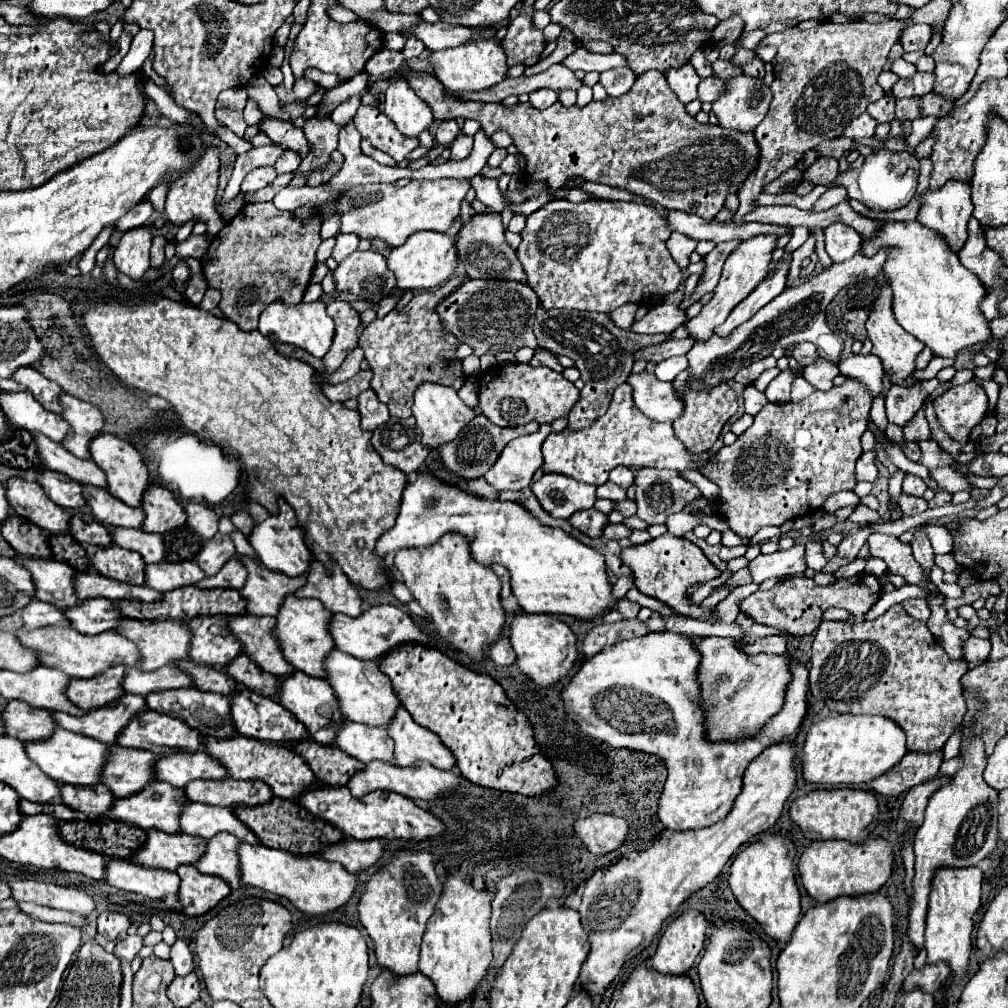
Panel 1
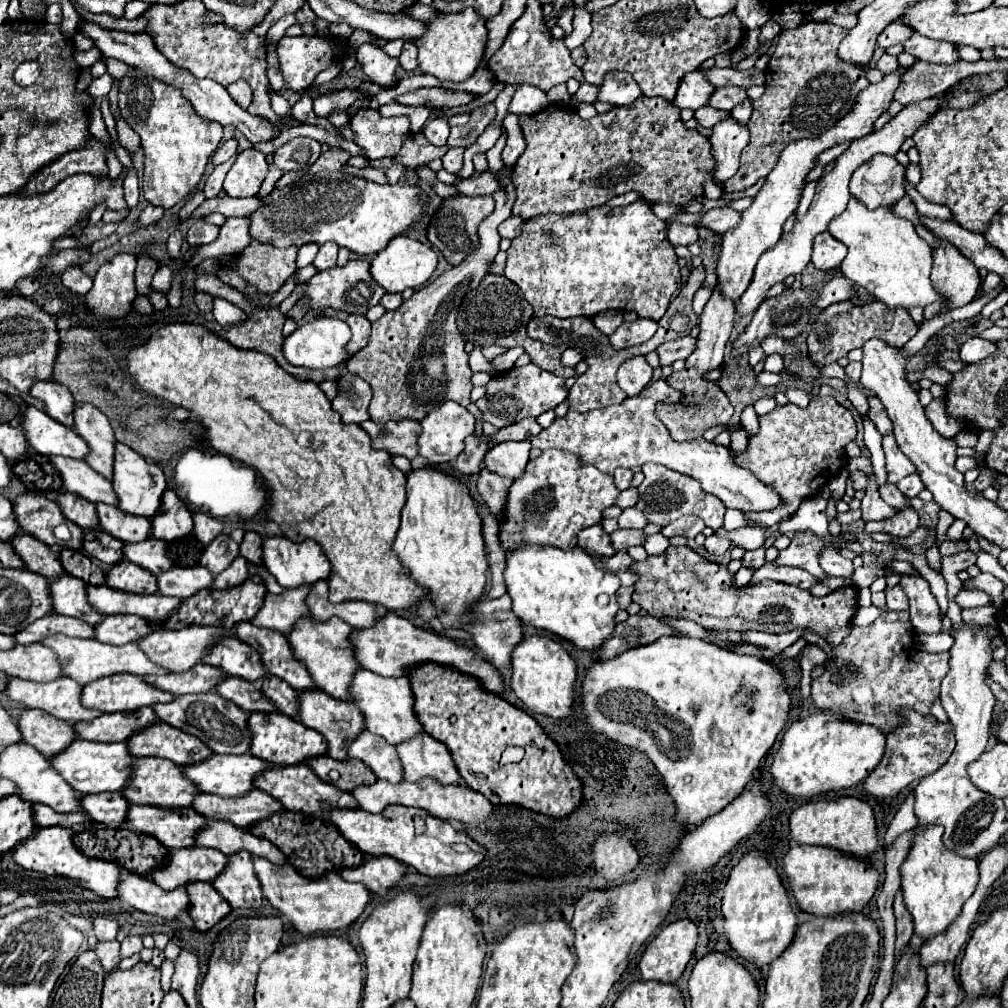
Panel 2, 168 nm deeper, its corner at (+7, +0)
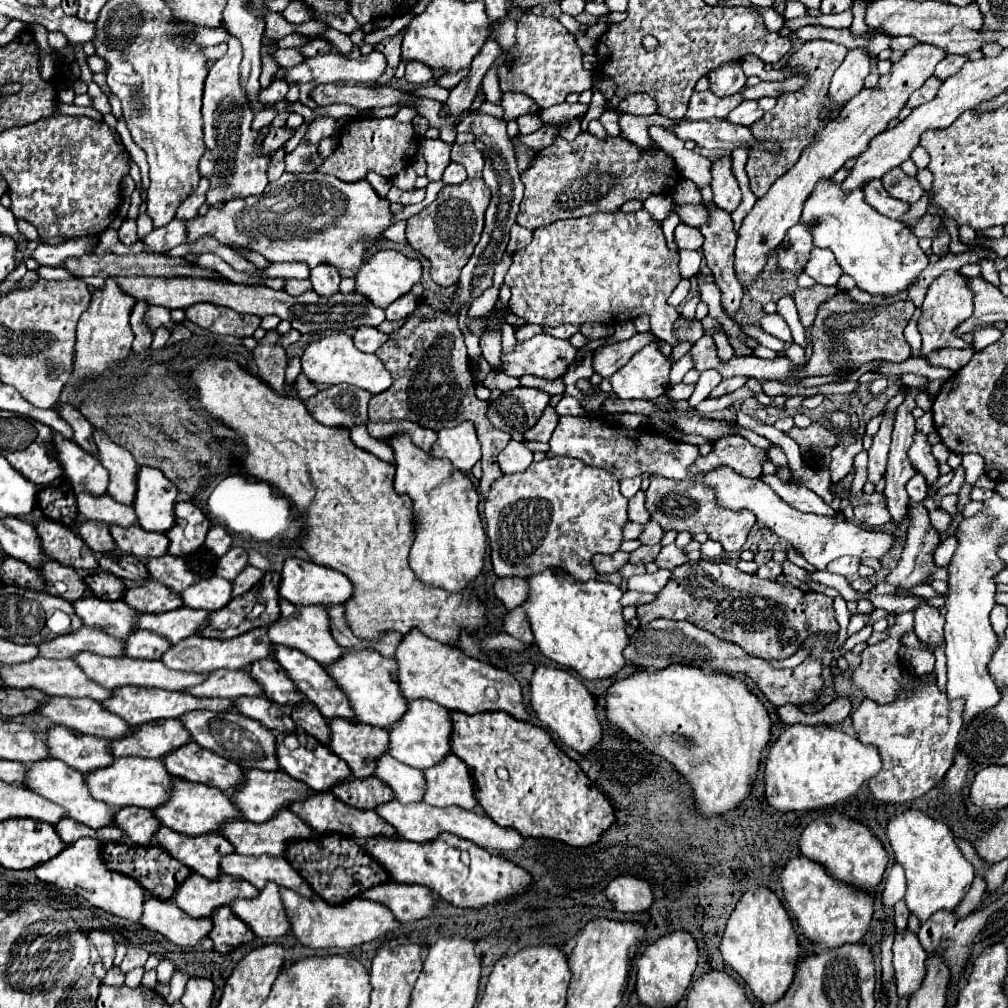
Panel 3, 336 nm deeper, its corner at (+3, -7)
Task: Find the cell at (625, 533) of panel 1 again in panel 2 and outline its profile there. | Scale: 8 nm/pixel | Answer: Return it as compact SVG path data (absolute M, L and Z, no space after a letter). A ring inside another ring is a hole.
M616 530L610 534L614 550L626 550L630 546L638 546L644 542L644 532L642 530Z

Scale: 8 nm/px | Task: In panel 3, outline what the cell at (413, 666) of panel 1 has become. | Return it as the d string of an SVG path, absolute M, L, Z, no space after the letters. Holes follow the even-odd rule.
M452 711L454 721L454 733L452 733L452 753L460 757L470 773L474 775L478 787L476 787L476 799L486 811L490 819L494 819L500 827L514 829L522 837L540 837L540 839L554 839L562 841L570 847L588 847L592 843L600 841L600 835L616 823L614 811L610 801L596 789L596 785L586 777L586 773L580 769L580 765L570 759L564 751L558 749L558 745L552 741L552 737L532 725L514 719L508 713L476 713L466 715L460 711ZM506 771L506 777L500 773Z

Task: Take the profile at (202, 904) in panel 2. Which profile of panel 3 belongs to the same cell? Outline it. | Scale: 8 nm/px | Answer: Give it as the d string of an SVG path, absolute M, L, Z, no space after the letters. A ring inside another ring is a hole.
M220 907L212 915L214 929L210 933L210 939L216 945L216 951L230 953L232 949L250 943L254 939L254 933L244 925L230 907Z

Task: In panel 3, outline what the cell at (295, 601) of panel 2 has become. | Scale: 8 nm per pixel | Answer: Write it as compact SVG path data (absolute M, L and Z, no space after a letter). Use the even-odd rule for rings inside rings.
M298 607L298 617L278 619L274 625L270 625L268 637L276 645L284 645L284 647L302 651L304 655L316 659L322 667L336 663L344 655L344 649L334 641L332 633L330 633L330 615L324 607Z

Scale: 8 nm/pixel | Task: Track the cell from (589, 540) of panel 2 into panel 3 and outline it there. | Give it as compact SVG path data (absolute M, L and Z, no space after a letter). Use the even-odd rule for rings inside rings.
M614 553L614 555L594 555L592 559L598 573L616 573L620 567L628 563L628 553Z

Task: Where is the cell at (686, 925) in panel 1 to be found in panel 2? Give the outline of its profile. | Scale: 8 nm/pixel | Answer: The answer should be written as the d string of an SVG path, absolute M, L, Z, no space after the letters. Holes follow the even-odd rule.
M690 918L676 920L660 930L640 958L642 980L676 982L696 948L696 924Z

